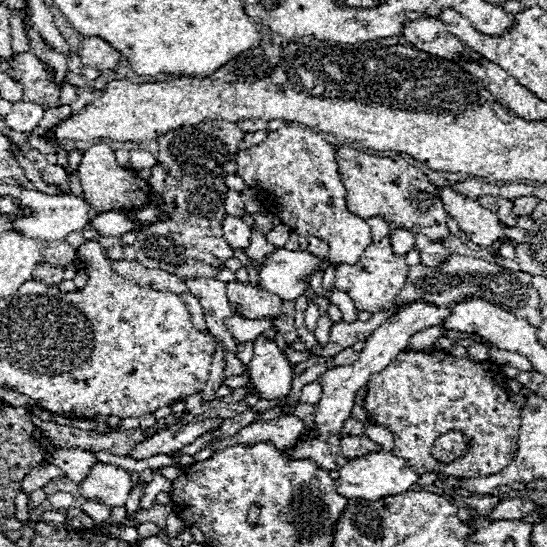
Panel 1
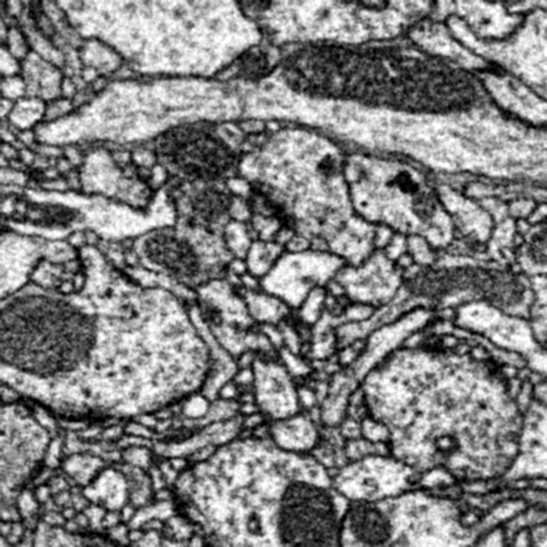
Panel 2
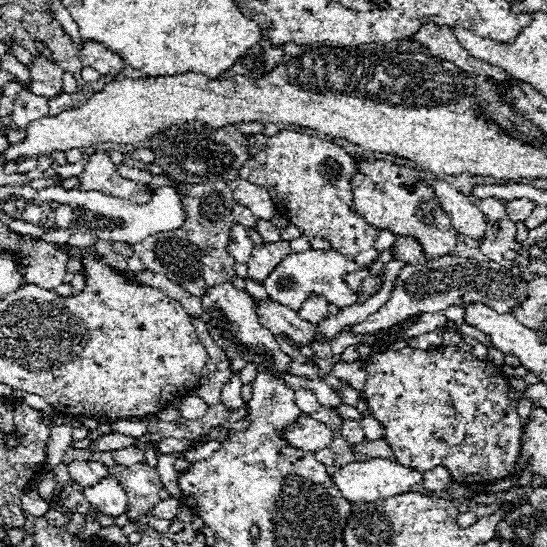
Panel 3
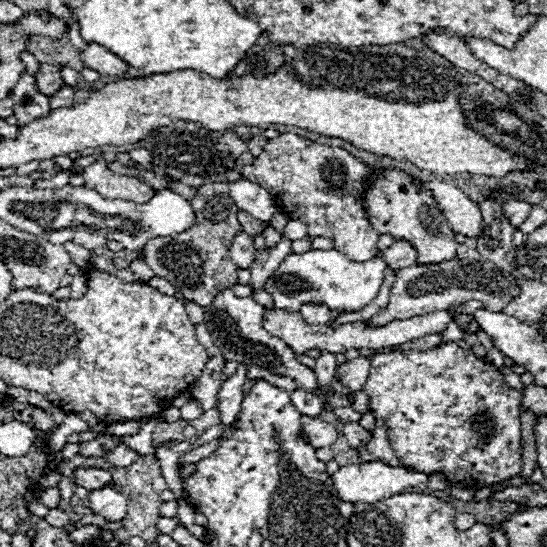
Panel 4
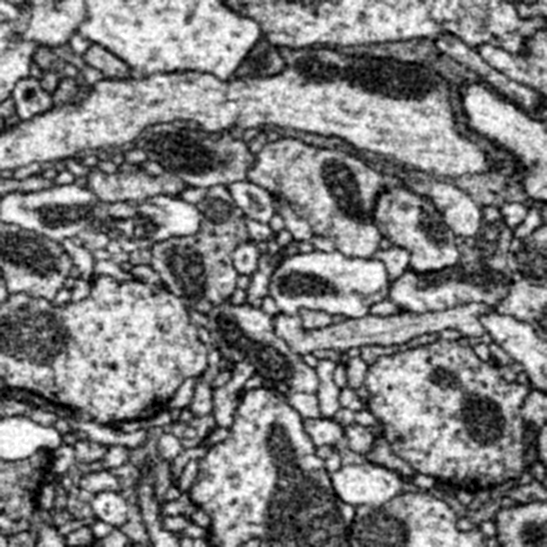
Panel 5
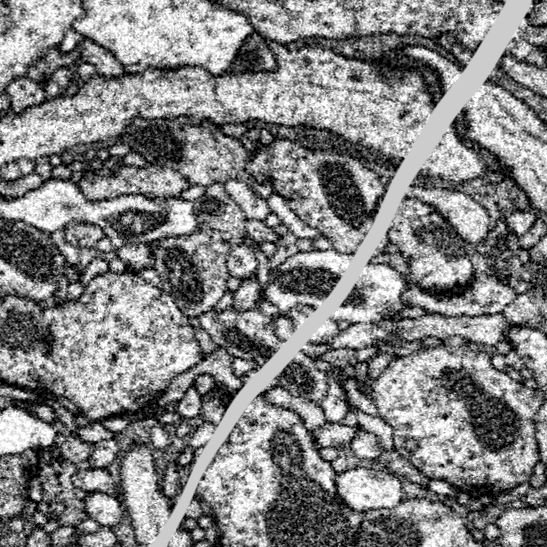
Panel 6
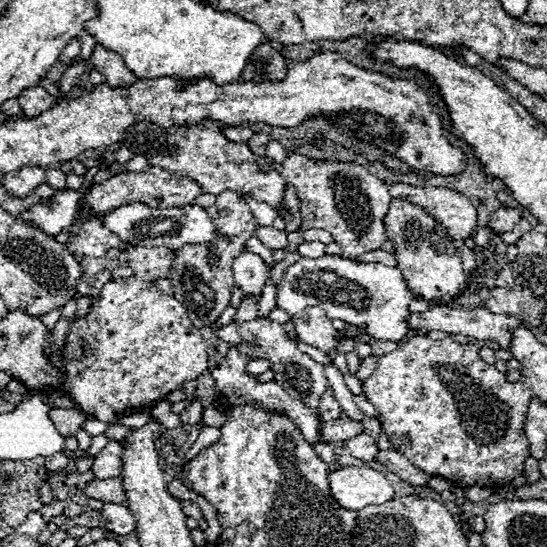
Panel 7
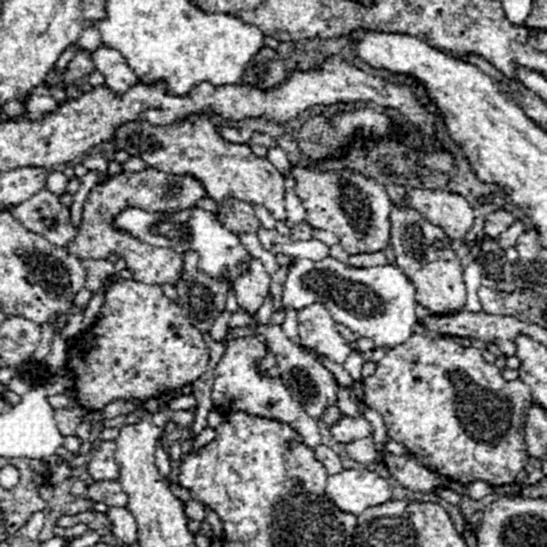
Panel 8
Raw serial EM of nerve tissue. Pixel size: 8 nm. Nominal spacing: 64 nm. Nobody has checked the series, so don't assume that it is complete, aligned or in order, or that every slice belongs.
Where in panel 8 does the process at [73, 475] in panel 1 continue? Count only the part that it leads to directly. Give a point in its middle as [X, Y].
[108, 492]

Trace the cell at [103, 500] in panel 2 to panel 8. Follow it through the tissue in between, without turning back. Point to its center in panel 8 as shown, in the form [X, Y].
[125, 530]

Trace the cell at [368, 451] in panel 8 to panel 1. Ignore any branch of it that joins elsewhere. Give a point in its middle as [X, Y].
[353, 428]

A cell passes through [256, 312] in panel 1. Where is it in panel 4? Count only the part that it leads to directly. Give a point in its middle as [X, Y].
[301, 337]

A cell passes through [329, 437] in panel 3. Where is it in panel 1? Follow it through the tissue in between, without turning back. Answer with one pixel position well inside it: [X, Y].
[283, 432]

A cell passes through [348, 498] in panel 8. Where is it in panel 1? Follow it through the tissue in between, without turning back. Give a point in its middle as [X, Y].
[377, 475]

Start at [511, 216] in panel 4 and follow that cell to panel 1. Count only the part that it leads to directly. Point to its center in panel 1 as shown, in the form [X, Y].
[523, 207]

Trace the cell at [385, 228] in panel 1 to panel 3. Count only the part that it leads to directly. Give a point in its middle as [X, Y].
[387, 239]

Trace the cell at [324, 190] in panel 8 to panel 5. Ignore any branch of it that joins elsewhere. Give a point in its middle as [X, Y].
[336, 193]

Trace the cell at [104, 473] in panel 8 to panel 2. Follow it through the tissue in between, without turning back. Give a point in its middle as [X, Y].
[139, 456]

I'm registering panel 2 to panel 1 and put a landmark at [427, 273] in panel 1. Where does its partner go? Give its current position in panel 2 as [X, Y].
[427, 273]

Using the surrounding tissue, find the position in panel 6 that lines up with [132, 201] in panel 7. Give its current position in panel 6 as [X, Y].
[123, 196]

